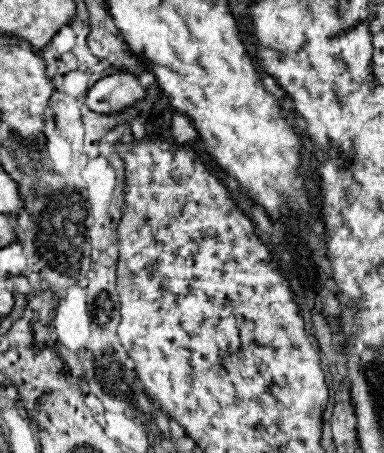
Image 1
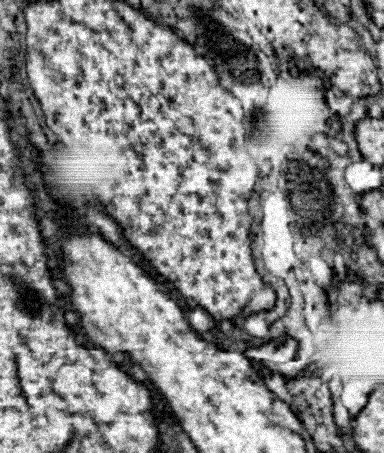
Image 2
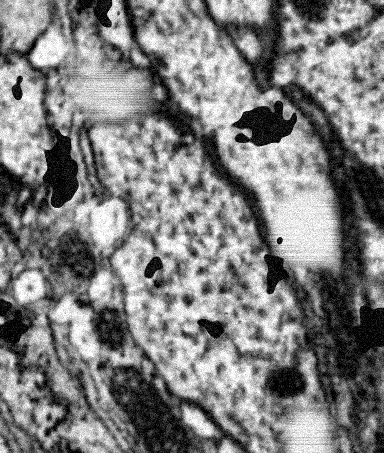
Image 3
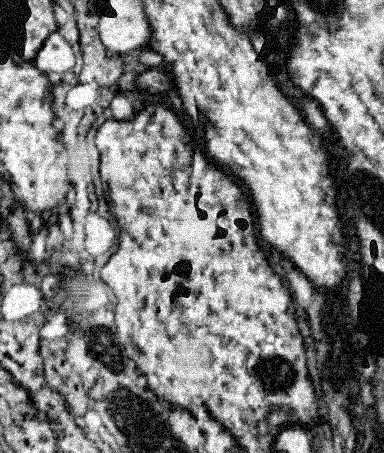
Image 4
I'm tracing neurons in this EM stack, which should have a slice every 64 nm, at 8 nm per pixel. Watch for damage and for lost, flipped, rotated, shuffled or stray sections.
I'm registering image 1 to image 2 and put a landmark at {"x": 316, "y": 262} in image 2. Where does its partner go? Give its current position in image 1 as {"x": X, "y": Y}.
{"x": 63, "y": 174}

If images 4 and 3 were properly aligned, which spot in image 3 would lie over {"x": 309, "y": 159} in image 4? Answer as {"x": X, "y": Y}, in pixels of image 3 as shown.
{"x": 316, "y": 164}

